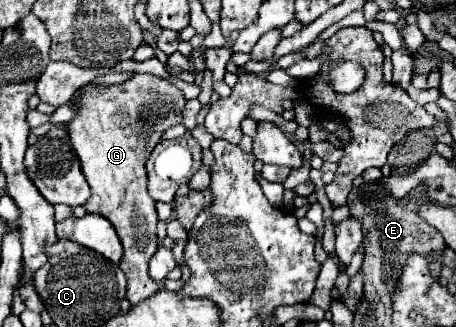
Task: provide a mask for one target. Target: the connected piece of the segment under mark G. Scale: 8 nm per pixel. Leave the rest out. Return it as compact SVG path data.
M135 75L123 85L117 87L93 87L87 89L83 87L79 93L75 93L75 105L79 107L79 115L67 123L67 131L71 141L75 141L75 151L81 164L81 171L91 187L91 197L85 203L87 213L99 213L105 219L109 219L123 243L123 257L121 257L121 271L127 277L127 299L131 307L139 305L141 301L153 297L155 293L161 291L161 283L153 281L149 277L149 259L157 251L157 211L155 211L155 201L147 193L147 171L146 162L149 158L147 153L153 149L153 137L155 137L155 127L161 131L183 123L183 109L185 109L187 99L183 93L173 87L167 79L155 77L155 75Z

